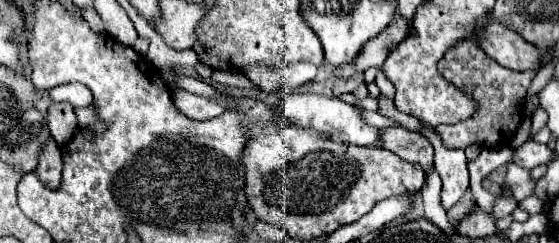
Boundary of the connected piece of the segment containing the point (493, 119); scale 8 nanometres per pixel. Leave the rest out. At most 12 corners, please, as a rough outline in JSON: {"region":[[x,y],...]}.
{"region":[[458,40],[438,72],[476,112],[436,126],[442,144],[508,146],[538,70],[514,72]]}

